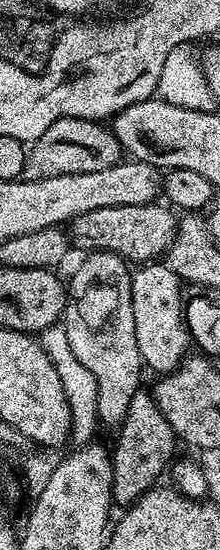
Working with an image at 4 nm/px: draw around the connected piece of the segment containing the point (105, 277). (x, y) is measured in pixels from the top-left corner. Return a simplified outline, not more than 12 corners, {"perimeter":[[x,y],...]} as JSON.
{"perimeter":[[85,255],[64,329],[96,376],[98,421],[121,426],[143,385],[128,262]]}

